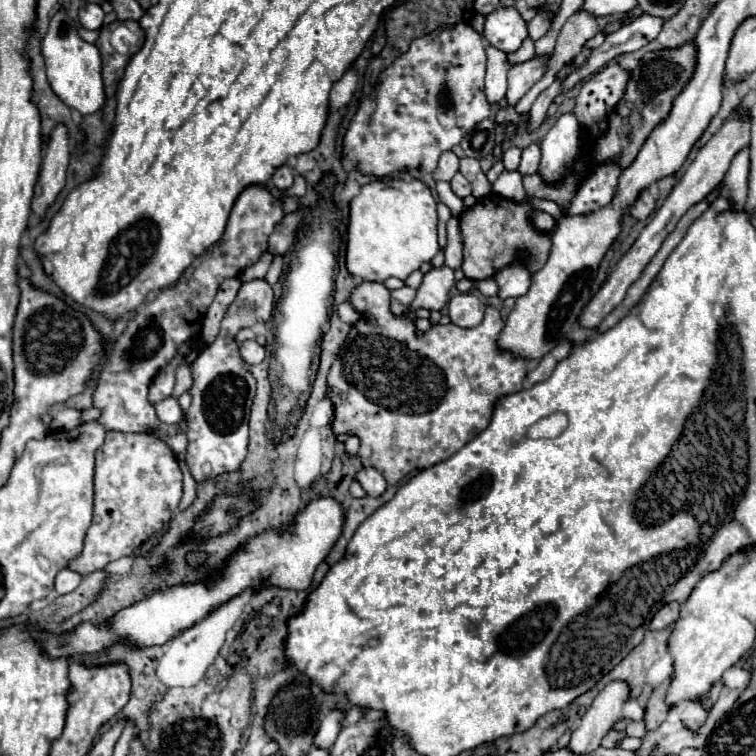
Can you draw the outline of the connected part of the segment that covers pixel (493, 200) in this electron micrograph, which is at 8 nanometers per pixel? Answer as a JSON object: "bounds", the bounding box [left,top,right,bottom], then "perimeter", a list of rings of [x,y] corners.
{"bounds":[459,194,557,280],"perimeter":[[[489,194],[477,200],[471,208],[463,210],[459,216],[461,236],[463,236],[463,266],[461,270],[469,280],[485,280],[493,278],[499,270],[515,264],[523,254],[527,254],[529,272],[535,274],[543,268],[549,258],[551,236],[557,226],[549,232],[541,232],[535,228],[531,214],[535,208],[531,204],[517,204],[515,200],[501,198],[497,194]]]}

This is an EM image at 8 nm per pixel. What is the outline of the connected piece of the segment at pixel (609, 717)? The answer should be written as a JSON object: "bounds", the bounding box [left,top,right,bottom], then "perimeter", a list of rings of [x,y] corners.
{"bounds":[567,680,631,754],"perimeter":[[[613,680],[609,682],[593,700],[591,708],[581,718],[581,724],[573,730],[571,742],[567,748],[571,748],[575,754],[587,754],[593,752],[603,736],[613,730],[617,722],[623,720],[623,704],[631,696],[631,686],[625,680]]]}

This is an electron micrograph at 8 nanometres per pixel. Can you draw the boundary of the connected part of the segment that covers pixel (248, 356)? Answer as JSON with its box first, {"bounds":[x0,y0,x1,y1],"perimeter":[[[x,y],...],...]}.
{"bounds":[239,340,265,366],"perimeter":[[[245,340],[245,342],[241,342],[241,346],[239,346],[241,350],[241,358],[247,362],[247,364],[251,364],[251,366],[255,366],[255,364],[261,364],[263,362],[263,358],[265,358],[265,348],[261,346],[261,344],[257,344],[255,340]]]}

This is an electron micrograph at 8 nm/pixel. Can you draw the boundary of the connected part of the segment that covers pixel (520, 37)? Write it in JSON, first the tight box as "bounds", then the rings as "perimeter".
{"bounds":[483,8,527,54],"perimeter":[[[497,8],[487,16],[483,36],[491,46],[511,54],[527,38],[527,24],[517,8]]]}

